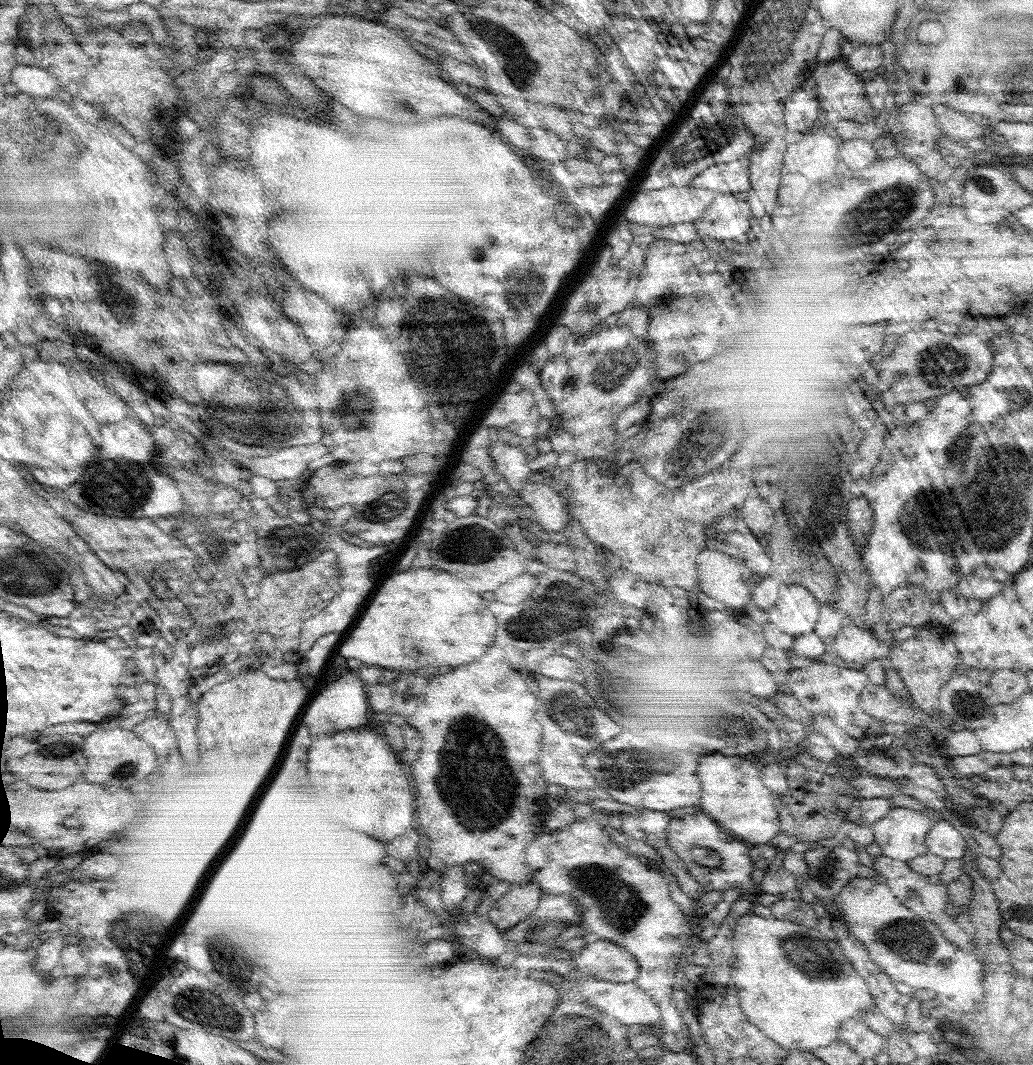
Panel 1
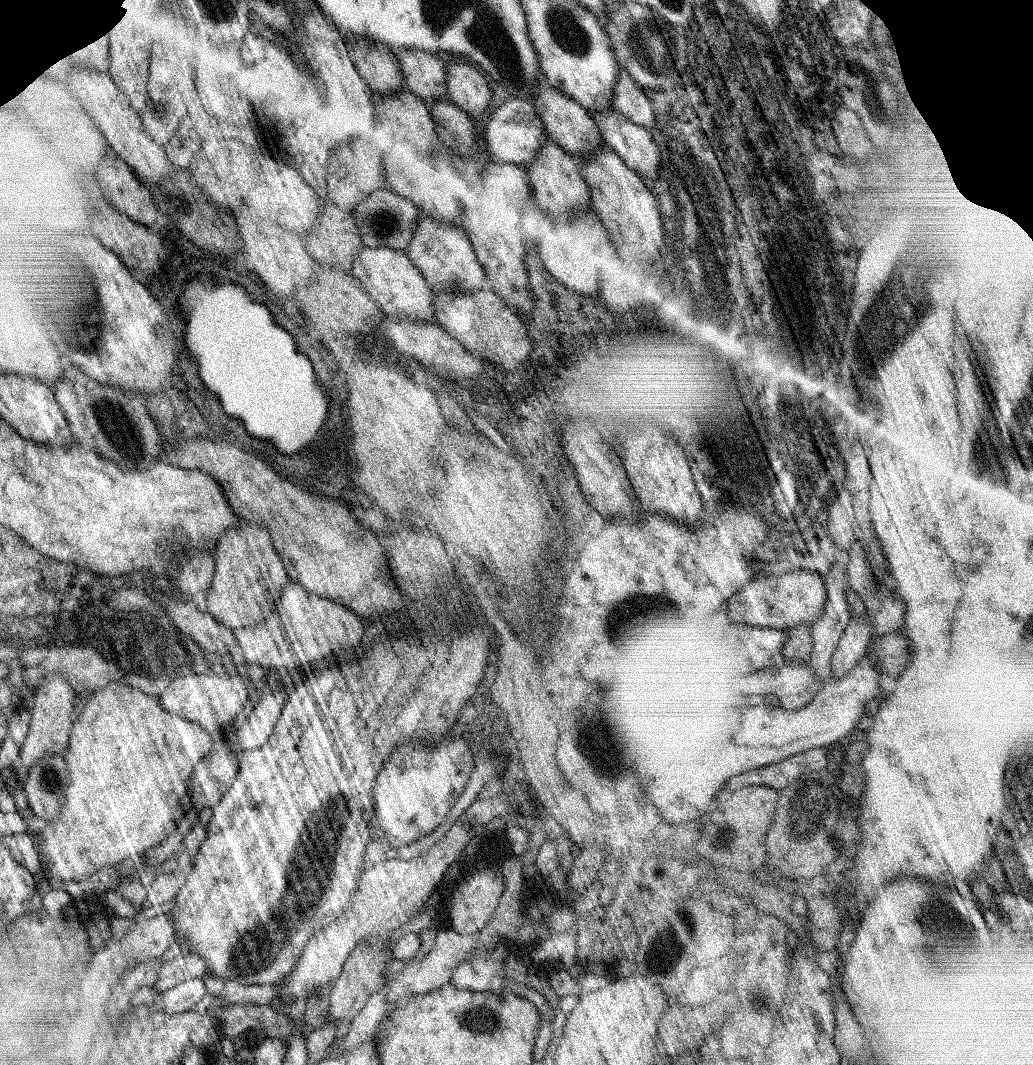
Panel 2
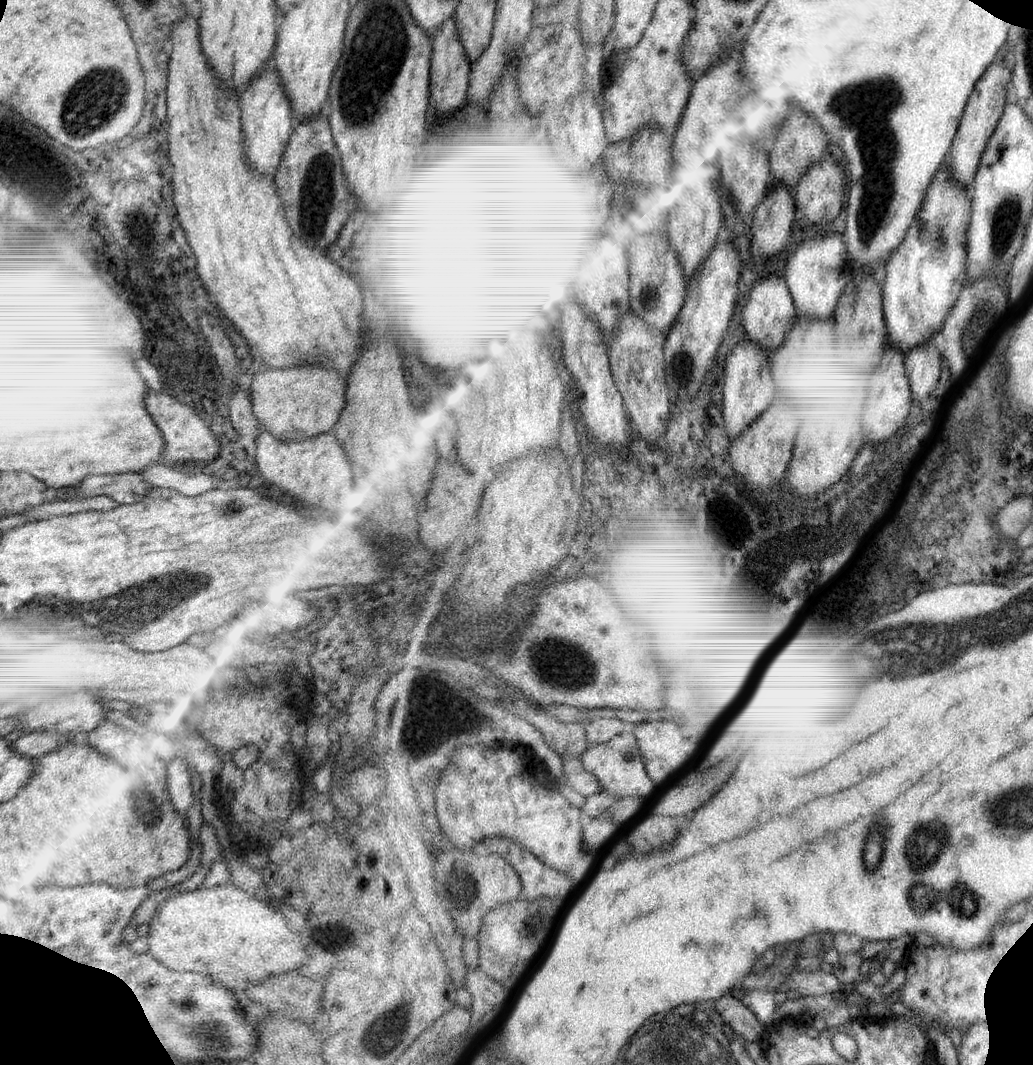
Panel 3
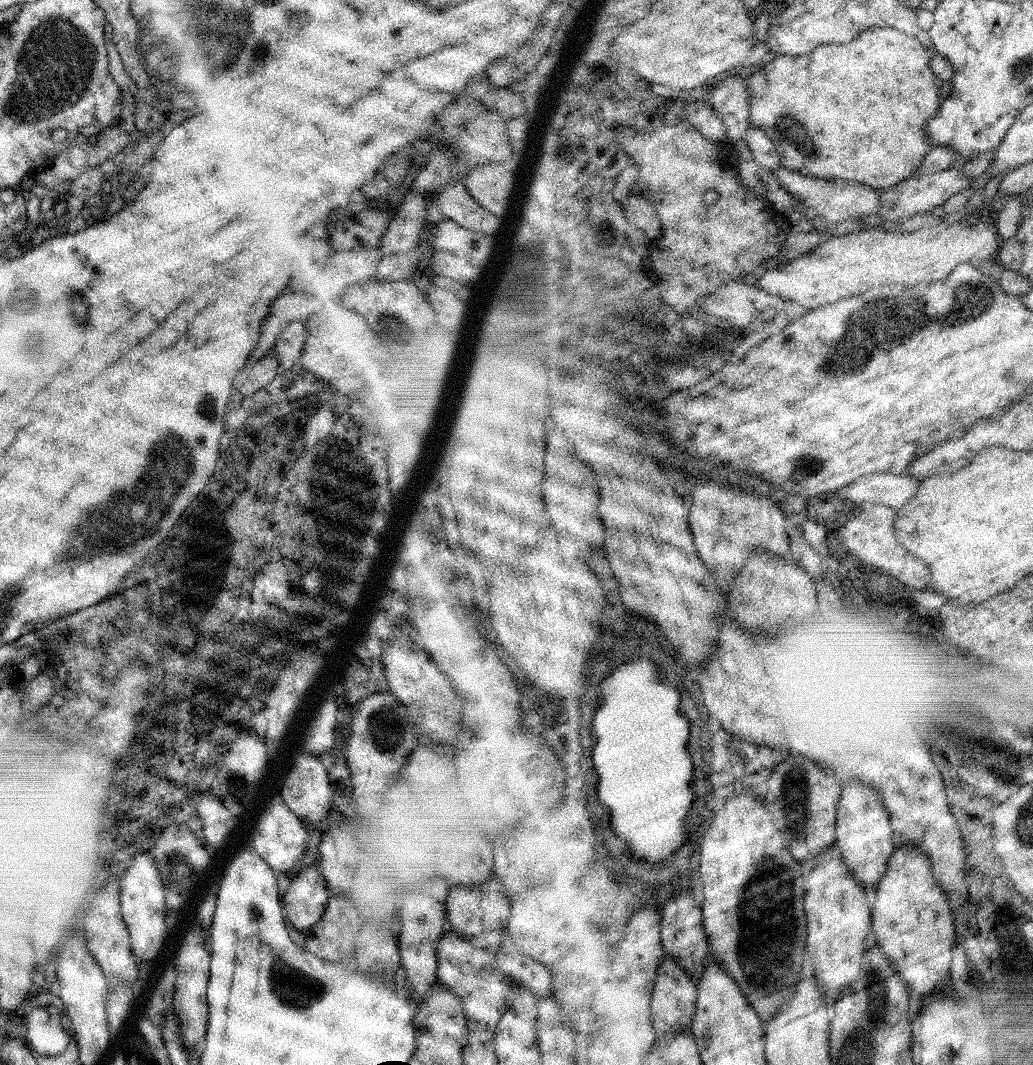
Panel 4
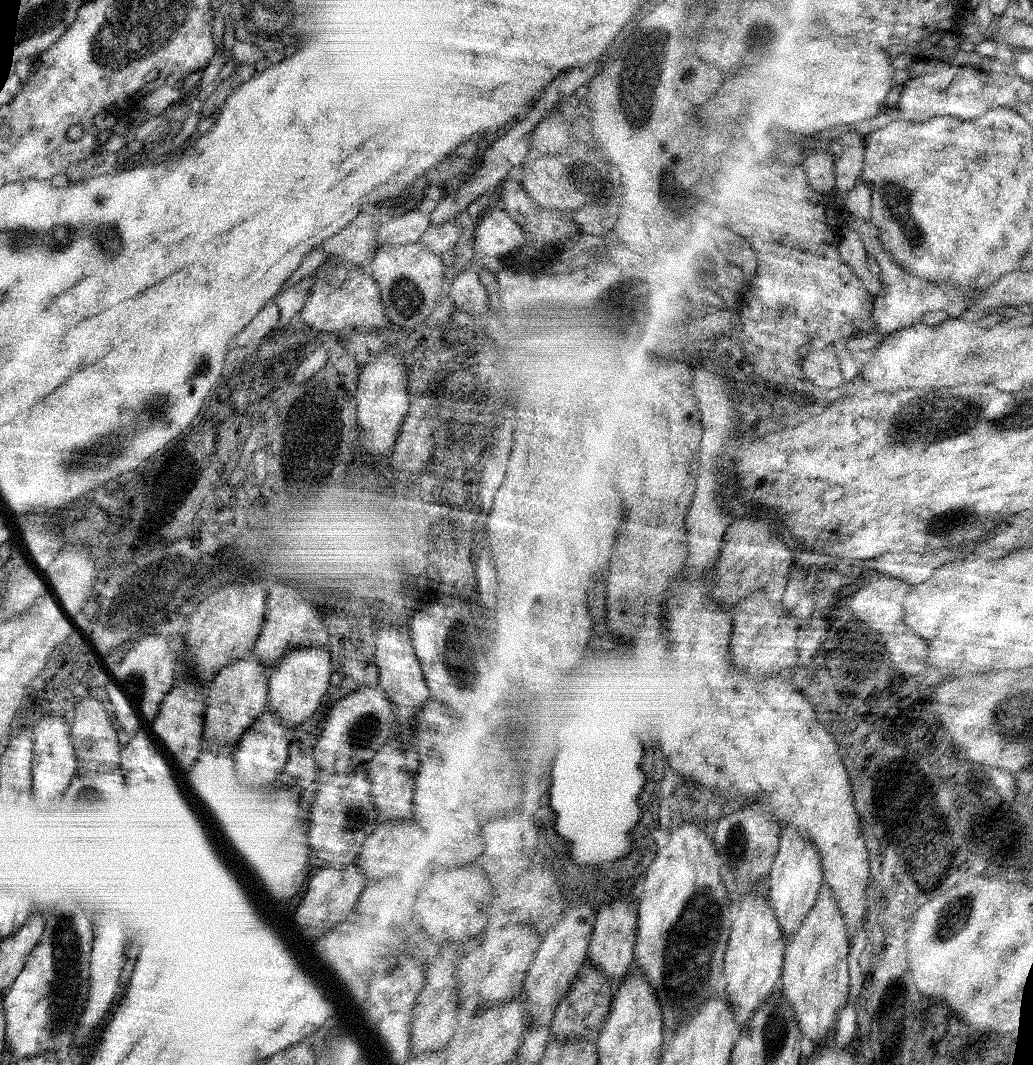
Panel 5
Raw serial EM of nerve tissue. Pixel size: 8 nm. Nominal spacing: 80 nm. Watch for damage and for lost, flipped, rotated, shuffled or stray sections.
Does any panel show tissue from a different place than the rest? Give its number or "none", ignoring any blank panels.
1

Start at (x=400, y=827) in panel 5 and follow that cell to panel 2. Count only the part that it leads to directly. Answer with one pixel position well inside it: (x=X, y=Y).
(x=383, y=219)

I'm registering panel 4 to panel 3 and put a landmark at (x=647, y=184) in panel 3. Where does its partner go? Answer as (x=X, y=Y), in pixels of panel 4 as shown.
(x=460, y=902)

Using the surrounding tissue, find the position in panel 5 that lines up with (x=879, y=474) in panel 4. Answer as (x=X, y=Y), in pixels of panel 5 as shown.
(x=894, y=553)

